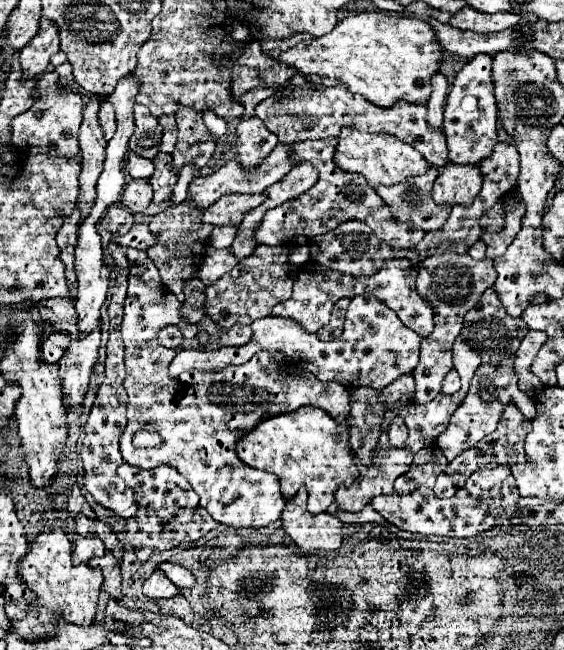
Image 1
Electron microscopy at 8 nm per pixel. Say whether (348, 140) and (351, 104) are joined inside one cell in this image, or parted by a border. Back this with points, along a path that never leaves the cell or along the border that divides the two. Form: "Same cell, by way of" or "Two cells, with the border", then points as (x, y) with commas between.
Two cells, with the border (338, 137), (343, 127), (350, 126), (354, 126), (354, 128), (362, 132), (394, 135), (397, 139), (412, 145), (426, 160)

